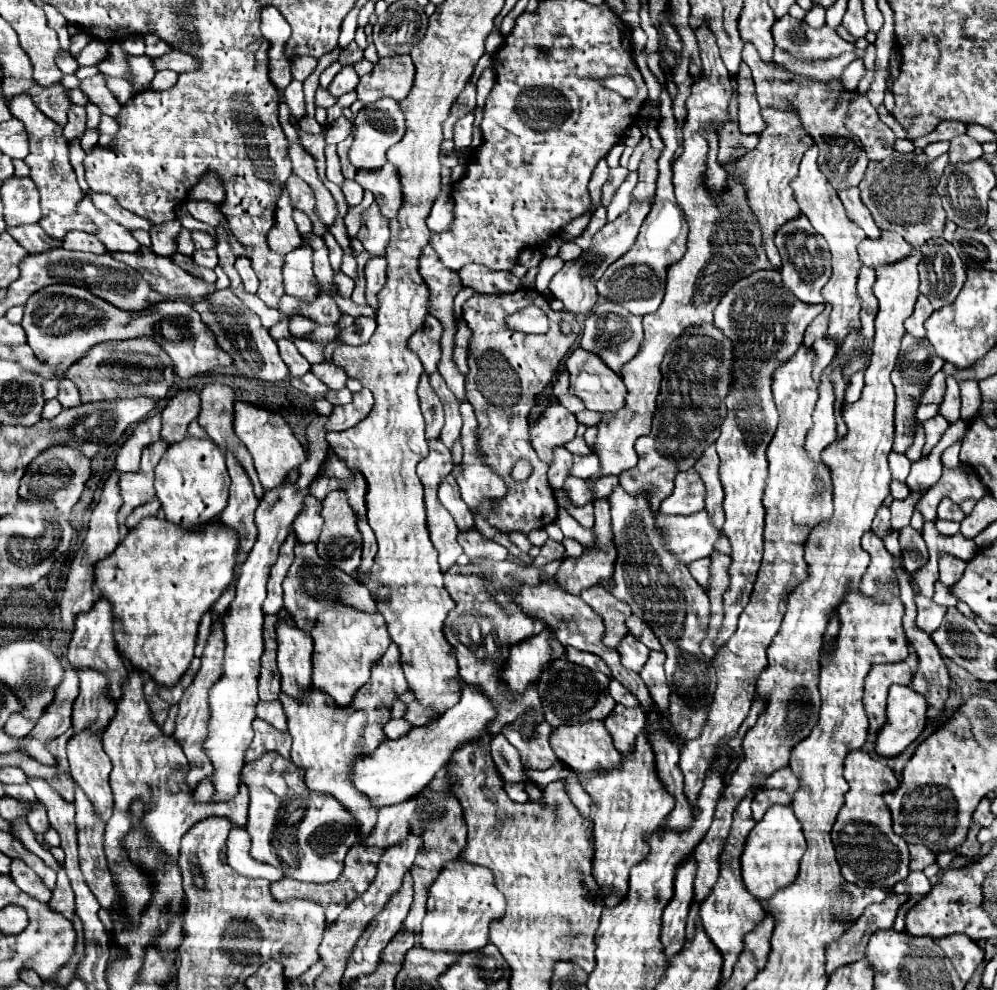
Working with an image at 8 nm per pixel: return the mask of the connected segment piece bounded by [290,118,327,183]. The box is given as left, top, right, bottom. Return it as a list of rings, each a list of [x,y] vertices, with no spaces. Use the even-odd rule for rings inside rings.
[[[290,118],[291,123],[295,125],[295,128],[299,131],[301,145],[305,147],[305,151],[313,157],[313,161],[315,161],[315,165],[317,165],[317,175],[319,175],[319,181],[321,183],[325,183],[325,155],[324,149],[326,147],[325,142],[325,134],[321,132],[319,134],[308,134],[301,130],[299,123],[295,120],[295,118]]]

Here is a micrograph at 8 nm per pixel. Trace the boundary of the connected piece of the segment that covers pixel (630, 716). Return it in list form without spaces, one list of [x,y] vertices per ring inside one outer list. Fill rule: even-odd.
[[[615,705],[611,715],[603,721],[607,731],[613,737],[613,743],[621,755],[627,755],[629,749],[633,747],[633,741],[637,733],[645,727],[647,715],[641,707],[625,707],[625,705]]]

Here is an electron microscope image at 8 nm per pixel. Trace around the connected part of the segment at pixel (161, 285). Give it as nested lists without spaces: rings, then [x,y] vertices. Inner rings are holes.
[[[147,247],[141,249],[141,257],[133,253],[111,253],[111,255],[117,261],[123,261],[133,269],[137,269],[149,283],[149,287],[163,297],[163,301],[183,301],[193,305],[205,301],[205,297],[215,293],[215,285],[185,273],[169,257],[159,257],[151,253]]]

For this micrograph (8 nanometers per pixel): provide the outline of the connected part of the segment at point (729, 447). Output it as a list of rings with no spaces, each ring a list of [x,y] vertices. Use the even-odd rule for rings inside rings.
[[[757,271],[735,283],[723,301],[715,307],[715,325],[733,341],[735,351],[735,381],[727,397],[727,419],[721,425],[721,435],[715,441],[721,459],[719,475],[725,489],[725,525],[723,533],[731,543],[729,587],[723,593],[723,625],[713,639],[713,649],[719,651],[737,629],[737,619],[749,603],[753,583],[761,565],[761,533],[763,533],[763,489],[767,459],[765,449],[777,431],[777,409],[771,395],[773,371],[791,359],[803,341],[807,325],[825,309],[825,305],[809,305],[793,297],[783,283],[779,271]]]

